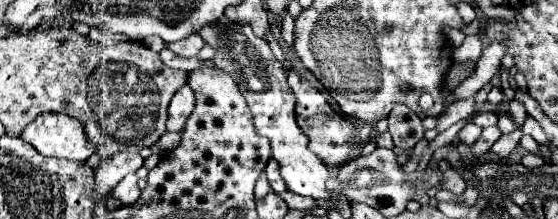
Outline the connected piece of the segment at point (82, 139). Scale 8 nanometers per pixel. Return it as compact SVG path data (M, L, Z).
M43 113L31 121L21 139L31 143L45 157L85 161L95 153L95 145L85 137L81 121L63 113Z

